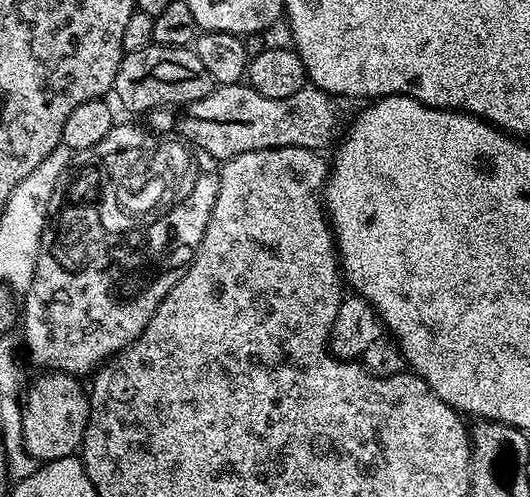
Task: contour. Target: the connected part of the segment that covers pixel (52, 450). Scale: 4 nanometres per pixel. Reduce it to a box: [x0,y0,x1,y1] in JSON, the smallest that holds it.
[21,371,89,463]

